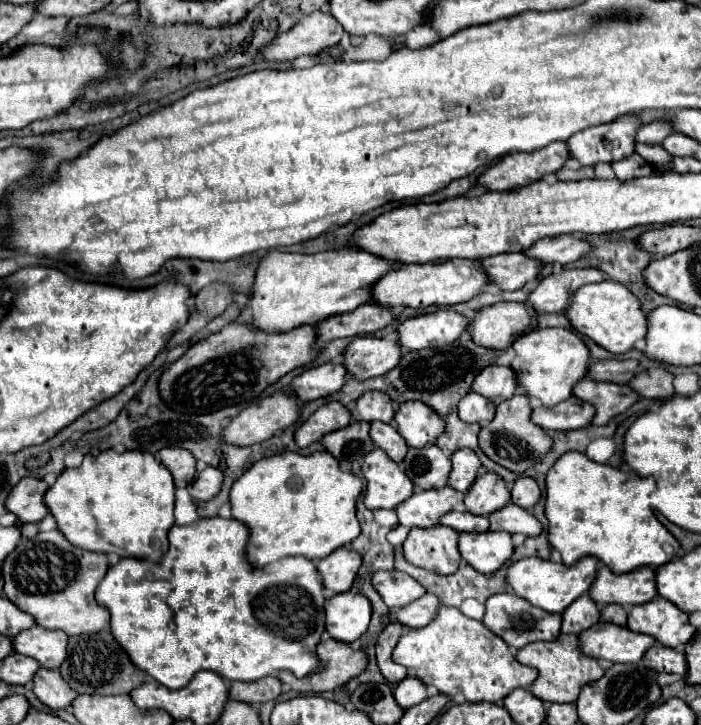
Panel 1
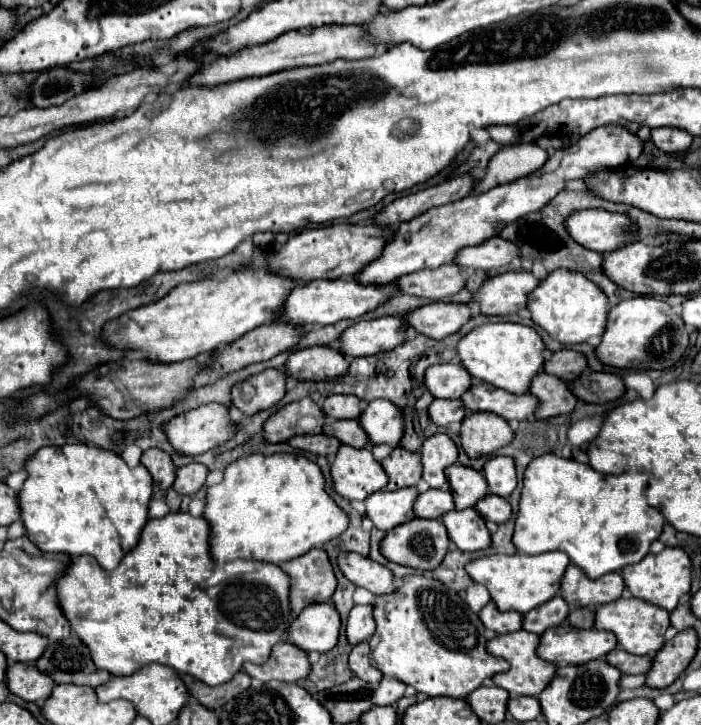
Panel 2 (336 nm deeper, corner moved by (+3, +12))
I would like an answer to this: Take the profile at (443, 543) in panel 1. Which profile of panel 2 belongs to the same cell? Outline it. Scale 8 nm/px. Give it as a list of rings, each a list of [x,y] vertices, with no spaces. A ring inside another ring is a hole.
[[[414,518],[412,522],[400,524],[394,530],[390,530],[386,534],[386,538],[380,542],[380,552],[390,562],[396,562],[396,564],[402,564],[408,568],[416,568],[416,570],[434,570],[444,560],[448,546],[450,546],[450,538],[448,538],[448,532],[446,532],[442,520]]]

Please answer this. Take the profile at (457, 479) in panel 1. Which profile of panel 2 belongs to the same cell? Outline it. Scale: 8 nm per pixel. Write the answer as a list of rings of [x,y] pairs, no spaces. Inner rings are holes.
[[[434,434],[422,446],[422,478],[430,488],[442,488],[446,484],[444,470],[458,460],[458,448],[448,434]]]

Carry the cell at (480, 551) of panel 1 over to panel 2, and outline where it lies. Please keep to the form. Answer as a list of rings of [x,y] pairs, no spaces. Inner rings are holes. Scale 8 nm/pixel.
[[[474,508],[452,510],[442,516],[442,522],[450,534],[450,540],[462,552],[486,550],[492,544],[492,534]]]

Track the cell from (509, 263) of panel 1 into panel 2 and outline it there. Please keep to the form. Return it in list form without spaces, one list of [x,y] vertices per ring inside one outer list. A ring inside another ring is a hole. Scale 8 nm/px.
[[[454,262],[444,264],[434,270],[420,270],[396,280],[396,286],[404,294],[422,296],[428,300],[442,300],[460,292],[466,286],[466,268],[456,266]]]

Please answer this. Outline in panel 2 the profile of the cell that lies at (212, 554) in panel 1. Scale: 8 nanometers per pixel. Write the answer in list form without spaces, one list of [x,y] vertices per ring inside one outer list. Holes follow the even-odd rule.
[[[170,512],[164,518],[156,518],[156,520],[146,522],[138,546],[134,550],[130,550],[122,558],[118,568],[114,568],[112,572],[100,568],[100,564],[96,564],[94,556],[80,556],[80,558],[72,560],[72,566],[58,580],[58,598],[60,598],[60,606],[66,614],[72,630],[76,630],[80,640],[84,644],[88,644],[88,648],[92,652],[92,660],[98,668],[108,670],[110,674],[132,674],[148,664],[164,664],[164,666],[172,666],[178,674],[182,674],[182,672],[192,674],[194,678],[206,682],[208,686],[218,686],[218,684],[232,680],[232,676],[242,670],[244,662],[264,664],[264,660],[268,660],[272,648],[284,638],[284,634],[288,634],[288,628],[294,620],[292,608],[288,602],[288,588],[290,588],[288,574],[280,566],[274,566],[268,562],[256,562],[256,560],[234,560],[234,562],[226,562],[226,564],[214,562],[210,556],[210,530],[212,530],[210,522],[204,520],[204,516],[196,518],[188,512]],[[236,618],[240,618],[242,624],[238,624]]]

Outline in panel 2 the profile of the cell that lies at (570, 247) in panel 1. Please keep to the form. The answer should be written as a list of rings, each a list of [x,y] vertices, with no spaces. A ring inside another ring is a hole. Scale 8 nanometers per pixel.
[[[496,236],[480,246],[464,248],[464,252],[460,250],[460,256],[456,256],[456,264],[474,270],[500,270],[518,256],[520,248],[516,248],[516,244]]]

